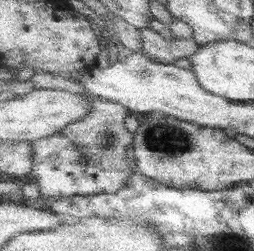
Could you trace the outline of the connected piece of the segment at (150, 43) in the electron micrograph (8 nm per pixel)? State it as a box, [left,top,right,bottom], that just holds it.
[141,28,202,64]

